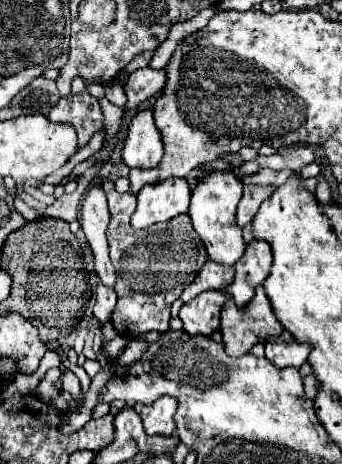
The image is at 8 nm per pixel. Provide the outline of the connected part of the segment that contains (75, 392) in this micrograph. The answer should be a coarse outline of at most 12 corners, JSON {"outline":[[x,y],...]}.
{"outline":[[65,369],[61,391],[67,391],[79,404],[81,389],[77,375]]}

